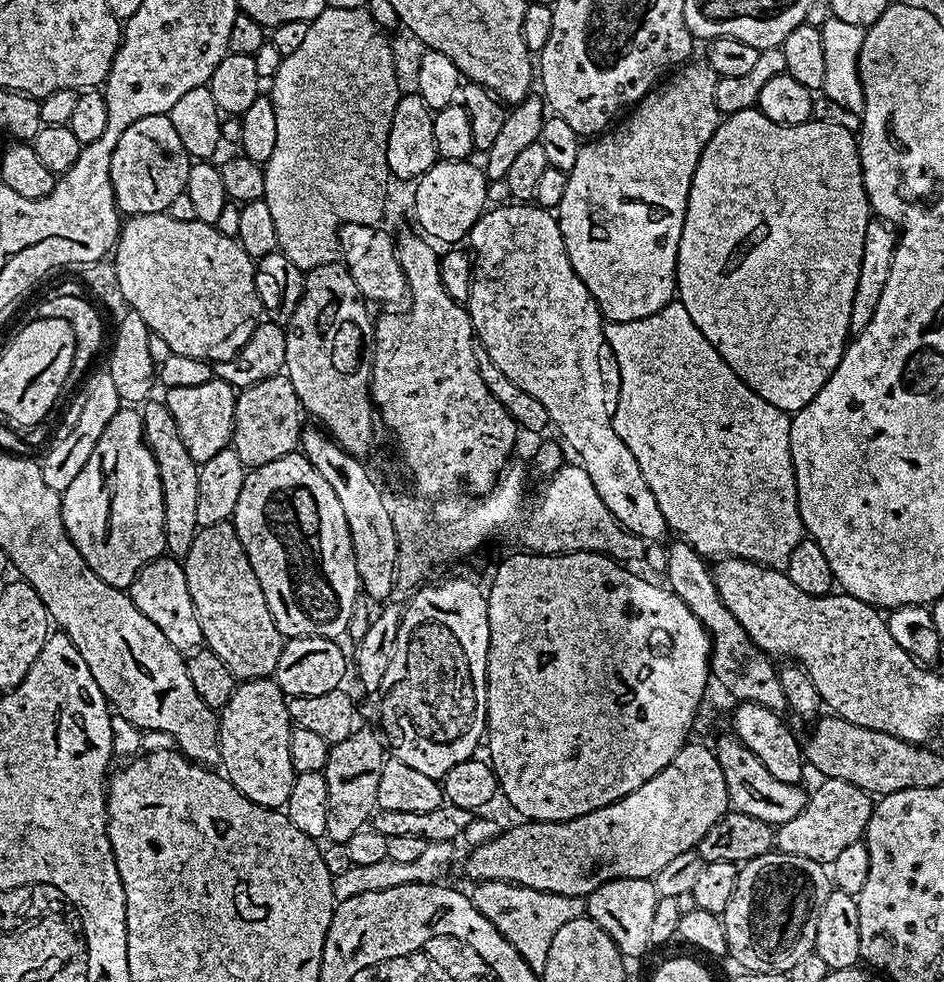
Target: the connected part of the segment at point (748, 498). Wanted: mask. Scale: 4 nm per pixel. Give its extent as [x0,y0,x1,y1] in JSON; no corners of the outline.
[604,302,806,565]

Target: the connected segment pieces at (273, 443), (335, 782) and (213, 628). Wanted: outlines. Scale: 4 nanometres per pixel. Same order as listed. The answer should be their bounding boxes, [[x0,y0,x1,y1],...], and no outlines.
[[231,374,306,469],[323,730,386,844],[182,522,285,681]]

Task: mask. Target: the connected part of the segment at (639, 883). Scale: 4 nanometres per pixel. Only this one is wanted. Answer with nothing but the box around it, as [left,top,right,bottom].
[586,878,657,956]

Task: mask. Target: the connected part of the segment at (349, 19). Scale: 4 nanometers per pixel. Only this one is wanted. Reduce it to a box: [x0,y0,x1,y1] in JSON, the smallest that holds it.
[263,8,402,270]

